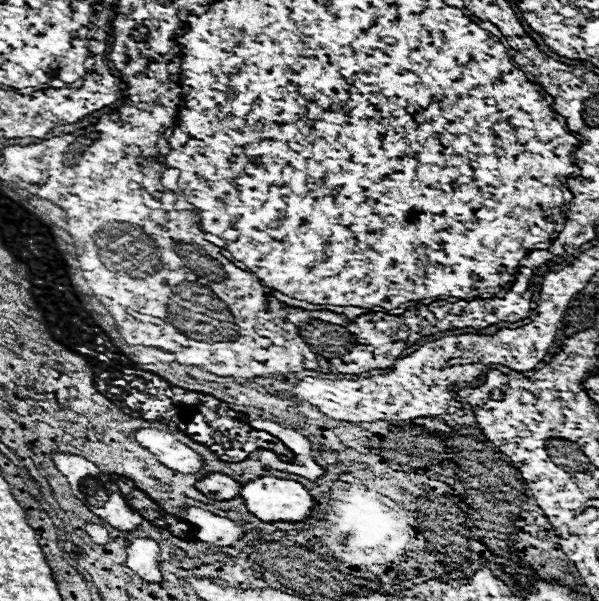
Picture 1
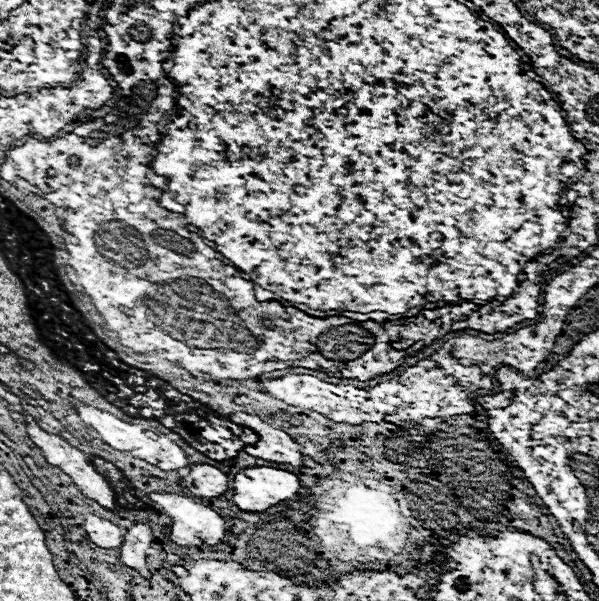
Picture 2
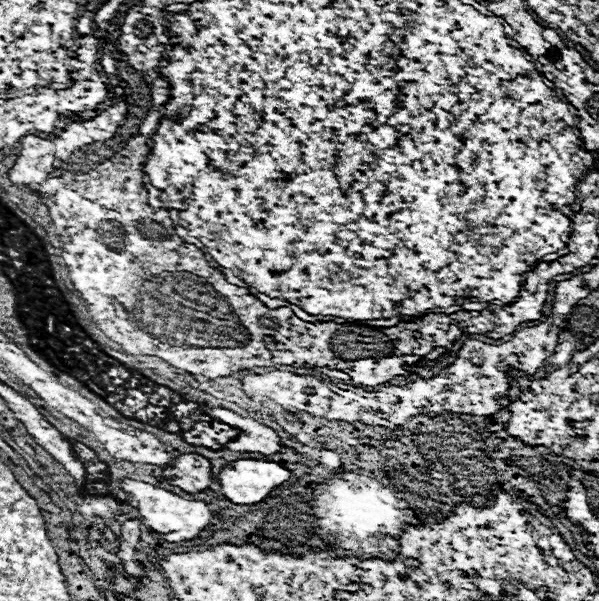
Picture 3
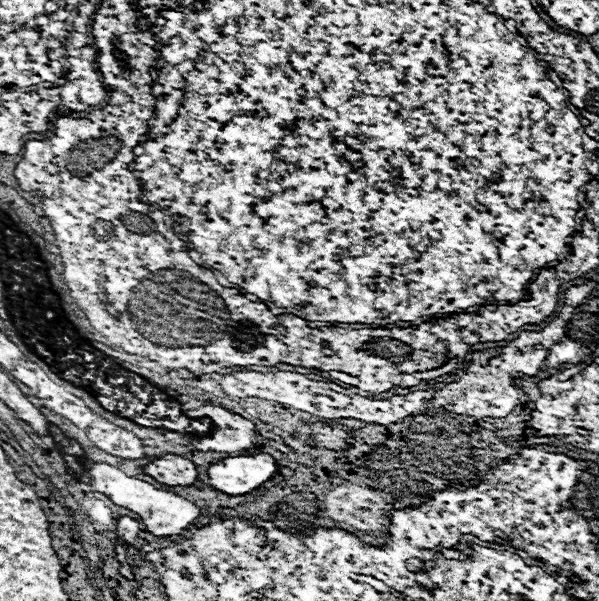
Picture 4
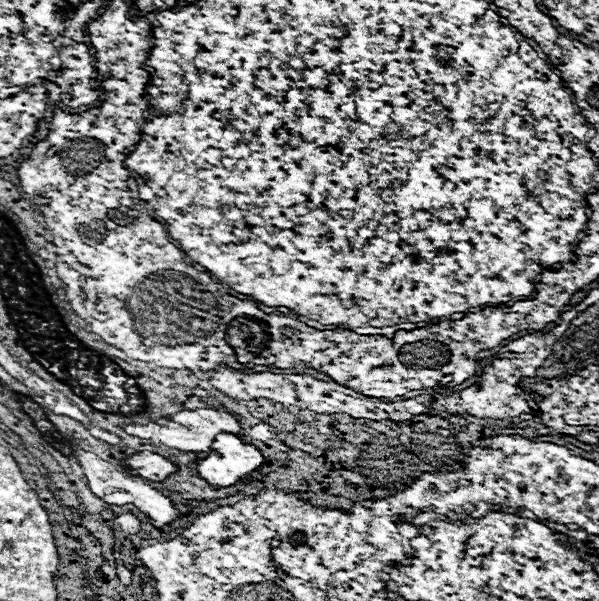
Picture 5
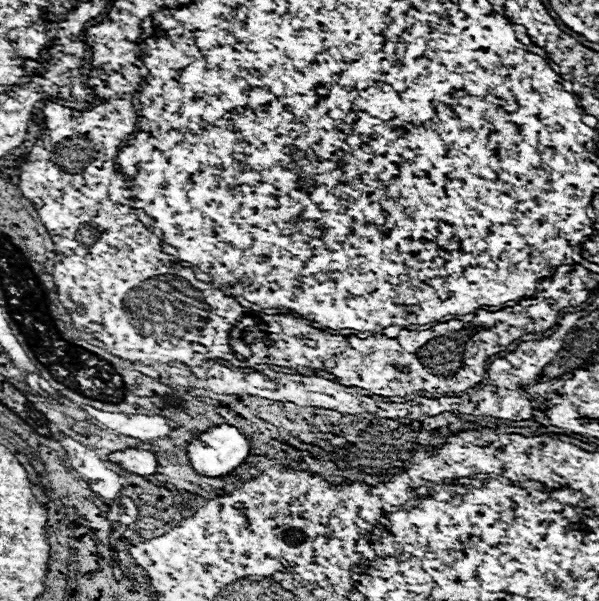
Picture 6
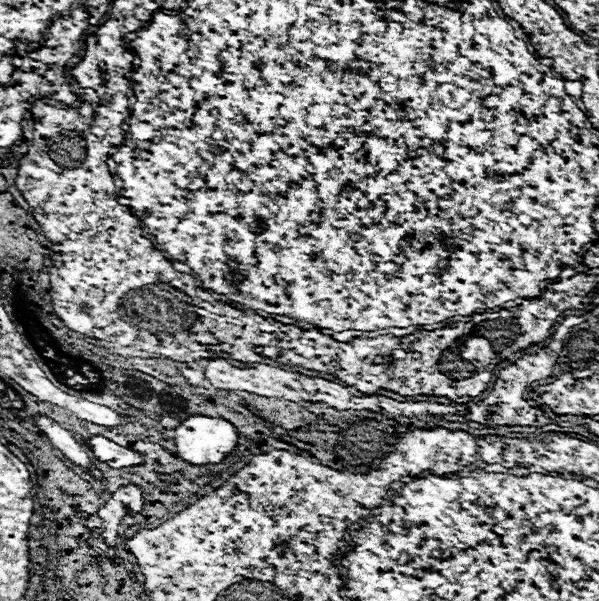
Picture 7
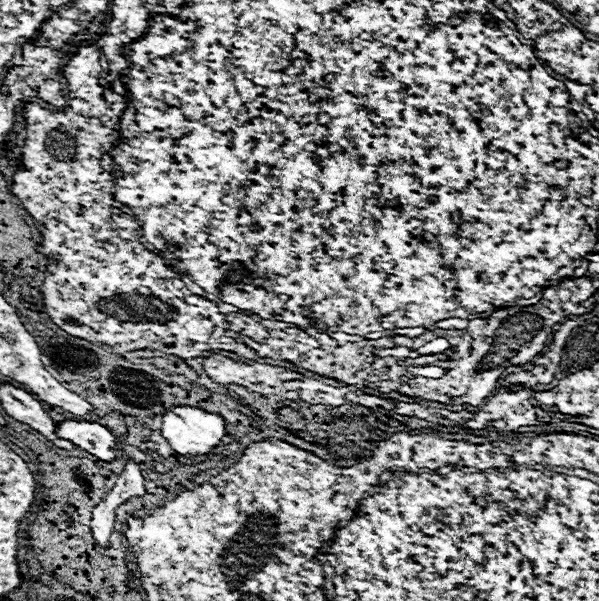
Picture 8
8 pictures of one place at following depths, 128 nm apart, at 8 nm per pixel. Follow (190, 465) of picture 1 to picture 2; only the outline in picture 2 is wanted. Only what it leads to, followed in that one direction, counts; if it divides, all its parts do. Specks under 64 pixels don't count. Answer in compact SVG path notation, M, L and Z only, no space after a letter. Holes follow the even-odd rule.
M78 404L76 406L76 412L78 412L78 416L86 422L86 424L90 424L98 434L100 434L100 438L108 444L108 446L112 446L114 450L120 450L120 452L128 452L130 456L134 456L134 458L140 458L140 460L146 460L148 464L154 464L154 466L158 466L160 470L182 470L182 468L186 468L190 462L188 462L188 458L186 458L186 454L184 454L184 450L176 444L176 442L172 442L170 438L166 438L164 434L156 434L156 432L152 432L152 430L146 430L144 426L140 426L140 424L128 424L128 422L122 422L122 420L118 420L116 416L112 416L112 414L108 414L108 412L102 412L102 410L98 410L98 408L94 408L94 406L88 406L88 404Z

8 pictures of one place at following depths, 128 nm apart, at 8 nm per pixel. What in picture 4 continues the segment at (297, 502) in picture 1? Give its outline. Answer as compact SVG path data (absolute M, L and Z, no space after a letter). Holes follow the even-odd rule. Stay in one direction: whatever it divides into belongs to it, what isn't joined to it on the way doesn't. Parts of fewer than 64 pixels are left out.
M262 452L250 456L228 456L208 466L208 478L214 490L228 496L240 496L270 480L276 474L276 468L276 460Z

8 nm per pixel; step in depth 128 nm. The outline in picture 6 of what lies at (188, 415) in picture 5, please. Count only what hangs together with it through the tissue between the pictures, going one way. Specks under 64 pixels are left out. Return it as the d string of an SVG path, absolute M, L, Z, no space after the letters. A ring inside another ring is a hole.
M82 406L94 420L104 424L110 430L118 430L124 436L138 438L138 440L154 440L160 436L168 436L174 426L170 426L162 416L128 416L128 414L112 414L92 406Z

